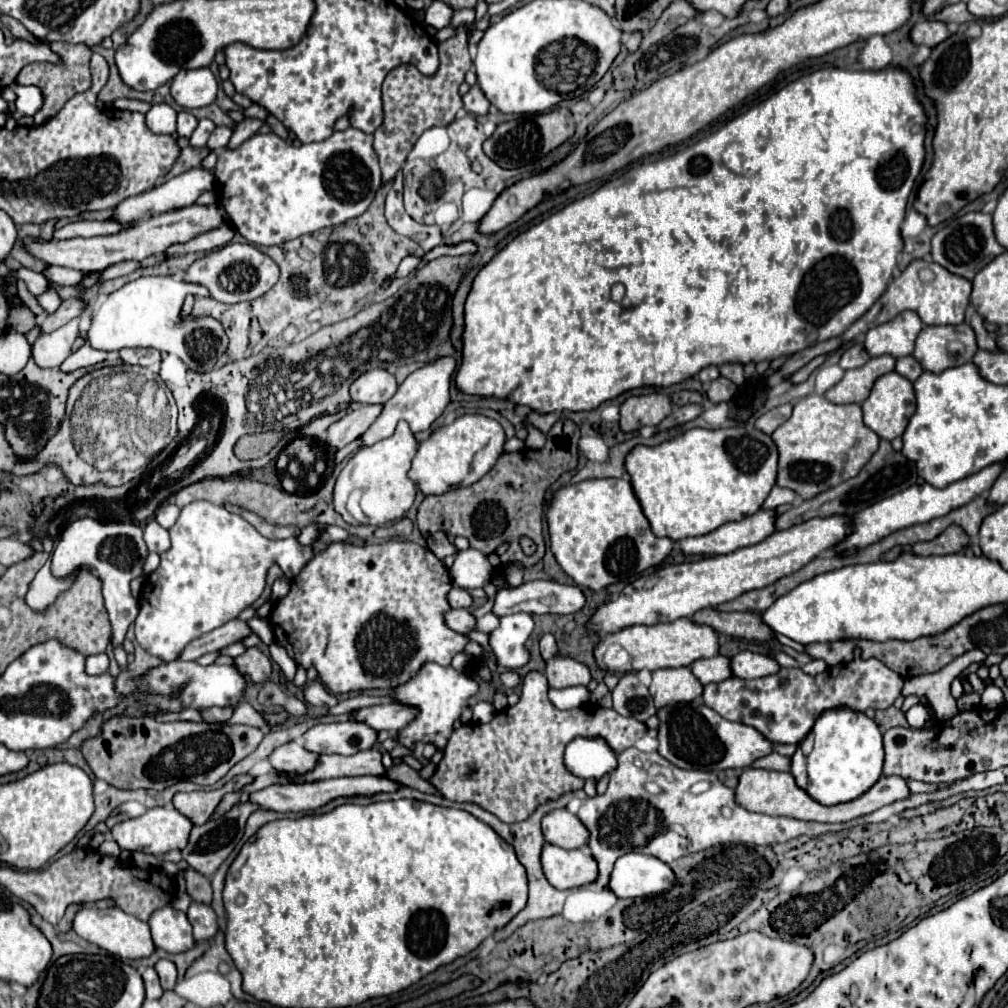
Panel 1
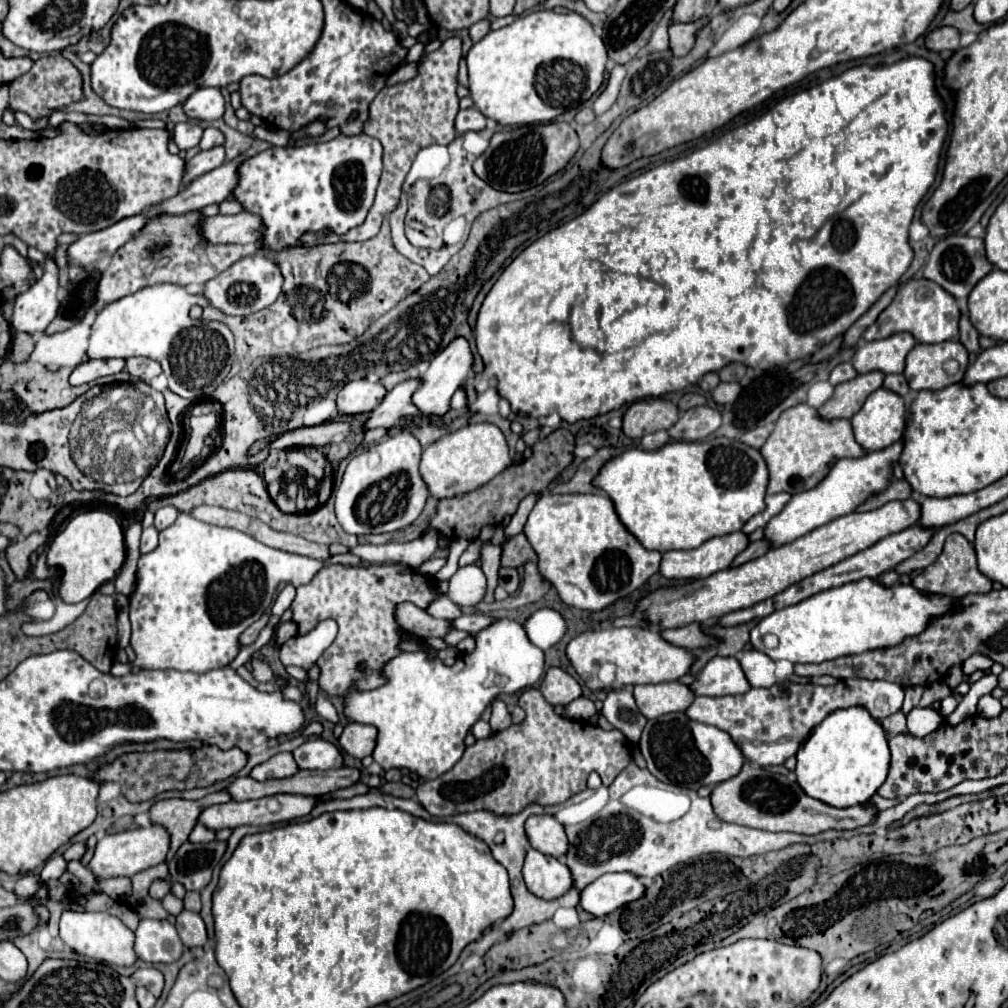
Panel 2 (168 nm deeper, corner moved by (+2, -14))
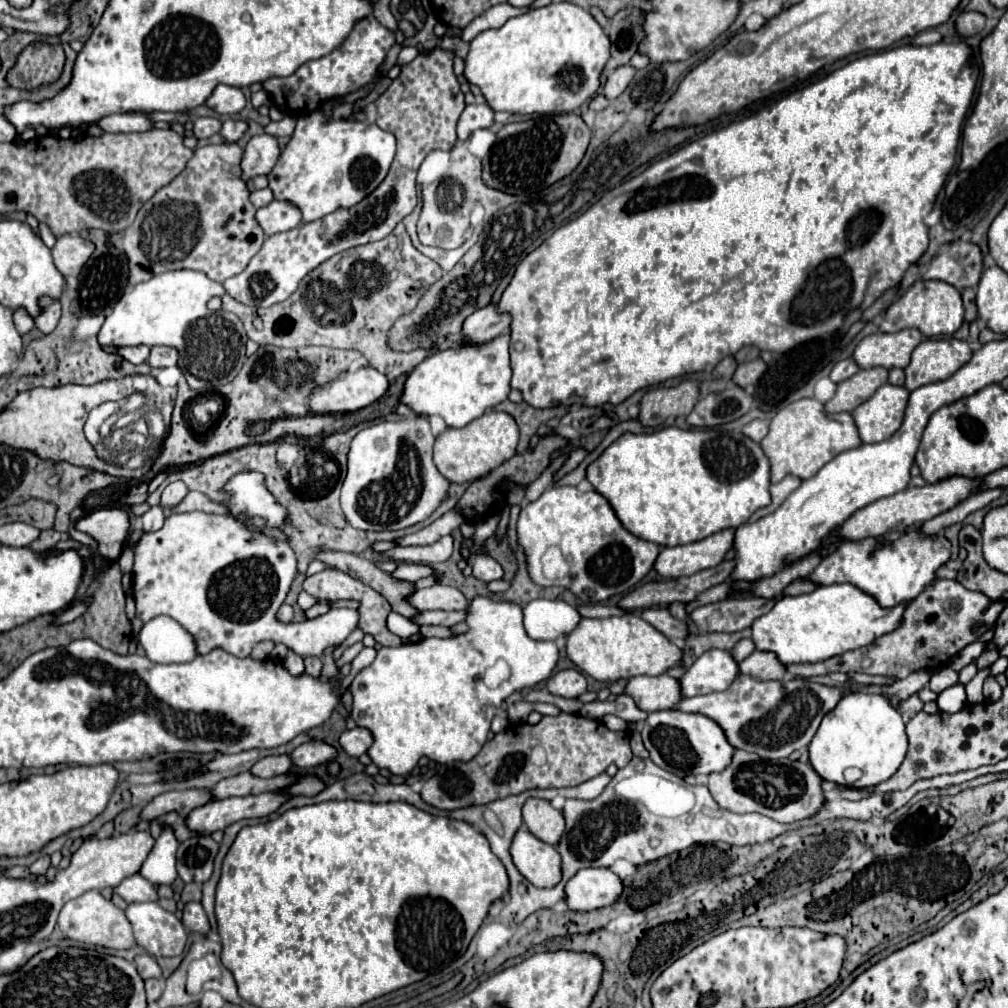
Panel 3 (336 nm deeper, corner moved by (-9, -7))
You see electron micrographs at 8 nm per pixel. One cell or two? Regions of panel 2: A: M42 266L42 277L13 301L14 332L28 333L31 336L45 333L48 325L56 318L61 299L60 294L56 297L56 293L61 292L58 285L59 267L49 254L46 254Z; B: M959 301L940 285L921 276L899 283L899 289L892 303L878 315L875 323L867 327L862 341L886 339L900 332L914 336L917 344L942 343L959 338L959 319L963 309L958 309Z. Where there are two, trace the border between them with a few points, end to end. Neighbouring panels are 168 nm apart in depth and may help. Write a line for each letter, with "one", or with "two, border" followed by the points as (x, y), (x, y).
A: one
B: one

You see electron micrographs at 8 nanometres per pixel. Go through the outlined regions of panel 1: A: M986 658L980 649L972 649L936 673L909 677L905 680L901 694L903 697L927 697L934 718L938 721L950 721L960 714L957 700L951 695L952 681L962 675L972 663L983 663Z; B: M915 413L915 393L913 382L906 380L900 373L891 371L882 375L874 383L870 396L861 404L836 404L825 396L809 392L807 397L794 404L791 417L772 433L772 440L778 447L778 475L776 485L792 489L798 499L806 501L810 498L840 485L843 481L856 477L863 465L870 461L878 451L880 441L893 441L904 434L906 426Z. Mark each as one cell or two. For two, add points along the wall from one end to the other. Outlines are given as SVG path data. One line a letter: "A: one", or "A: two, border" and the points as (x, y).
A: one
B: two, border (861, 404), (863, 421), (881, 439)

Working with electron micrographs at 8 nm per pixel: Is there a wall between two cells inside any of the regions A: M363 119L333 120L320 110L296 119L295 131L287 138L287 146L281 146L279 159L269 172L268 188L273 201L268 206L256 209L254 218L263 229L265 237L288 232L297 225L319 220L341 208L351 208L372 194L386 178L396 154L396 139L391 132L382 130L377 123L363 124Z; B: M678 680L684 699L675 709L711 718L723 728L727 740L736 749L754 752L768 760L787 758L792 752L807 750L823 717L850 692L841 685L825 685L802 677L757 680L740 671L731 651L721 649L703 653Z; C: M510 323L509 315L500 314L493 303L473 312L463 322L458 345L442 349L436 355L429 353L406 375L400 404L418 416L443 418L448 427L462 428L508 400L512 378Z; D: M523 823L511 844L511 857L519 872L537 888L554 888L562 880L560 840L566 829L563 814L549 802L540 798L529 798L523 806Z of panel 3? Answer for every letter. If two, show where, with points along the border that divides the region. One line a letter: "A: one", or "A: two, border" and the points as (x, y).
A: two, border (273, 199), (291, 203), (299, 211), (300, 224)
B: two, border (742, 673), (728, 687), (721, 691), (684, 697)
C: two, border (509, 333), (503, 333), (491, 341), (480, 345), (459, 343)
D: two, border (525, 824), (536, 837), (558, 847)

